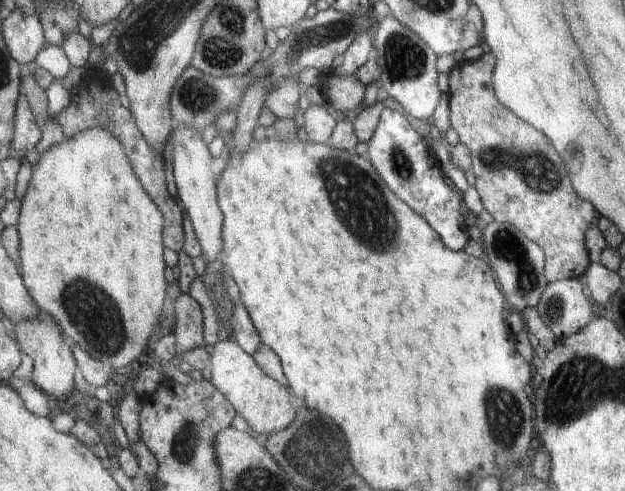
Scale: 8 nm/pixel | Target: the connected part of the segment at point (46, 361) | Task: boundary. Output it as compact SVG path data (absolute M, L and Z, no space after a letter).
M42 310L42 316L35 321L17 323L19 349L27 353L36 362L34 385L49 397L52 405L63 405L71 394L75 384L76 359L72 355L71 344L63 336L57 324Z

